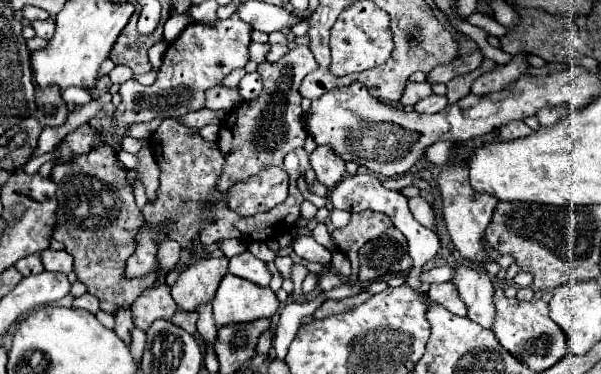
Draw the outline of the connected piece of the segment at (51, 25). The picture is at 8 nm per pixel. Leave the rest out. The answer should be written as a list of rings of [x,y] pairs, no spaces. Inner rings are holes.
[[[49,17],[49,19],[45,19],[45,21],[33,21],[31,25],[33,25],[35,33],[37,33],[39,37],[47,39],[47,41],[49,41],[49,39],[53,37],[53,33],[55,33],[55,19],[53,19],[53,17]]]

